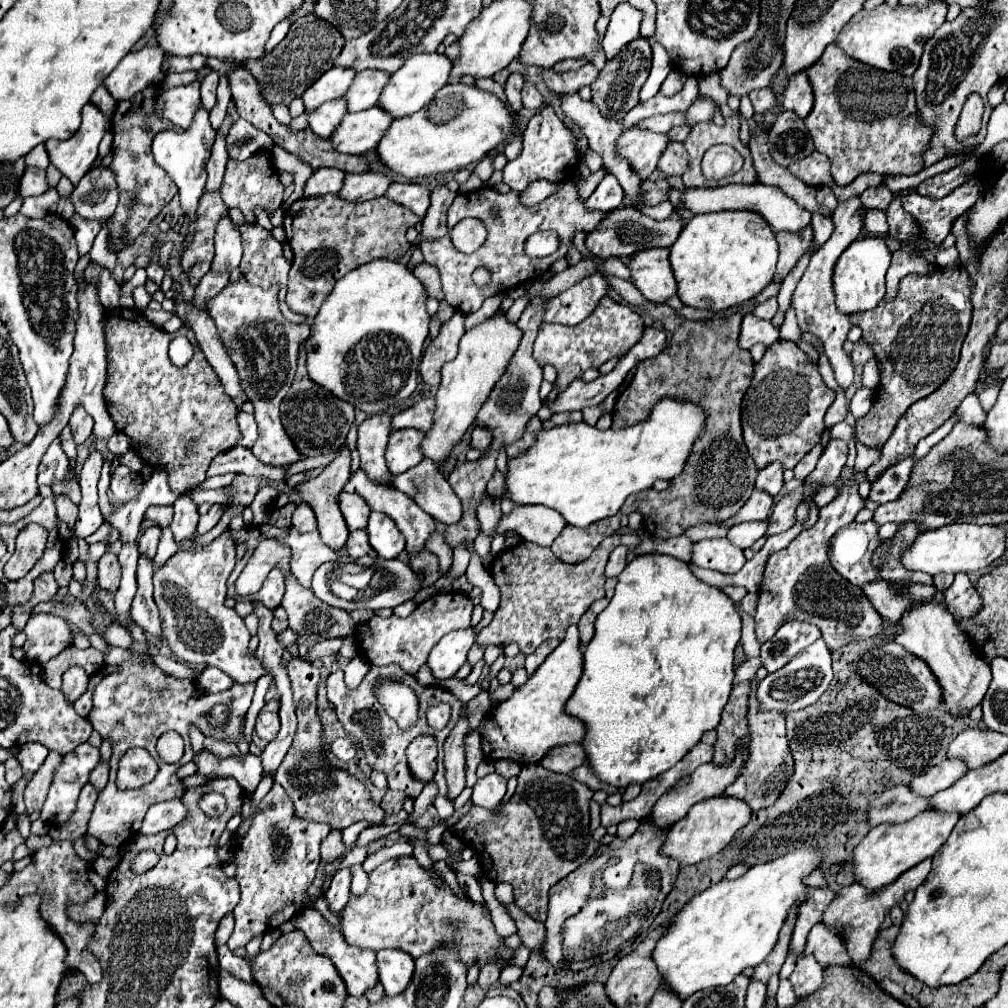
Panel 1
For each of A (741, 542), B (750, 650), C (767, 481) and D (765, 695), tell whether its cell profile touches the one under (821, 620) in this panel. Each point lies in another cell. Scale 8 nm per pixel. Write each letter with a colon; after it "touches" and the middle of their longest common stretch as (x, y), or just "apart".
A: apart
B: touches (754, 631)
C: apart
D: touches (826, 644)

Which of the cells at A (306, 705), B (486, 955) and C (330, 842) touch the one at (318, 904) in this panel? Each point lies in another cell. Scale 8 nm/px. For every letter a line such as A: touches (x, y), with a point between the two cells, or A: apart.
A: touches (295, 809)
B: touches (341, 919)
C: touches (319, 846)

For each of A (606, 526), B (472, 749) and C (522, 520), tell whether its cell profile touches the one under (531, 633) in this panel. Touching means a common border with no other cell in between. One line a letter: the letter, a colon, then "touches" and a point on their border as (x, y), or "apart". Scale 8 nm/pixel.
A: touches (579, 561)
B: apart
C: touches (534, 543)

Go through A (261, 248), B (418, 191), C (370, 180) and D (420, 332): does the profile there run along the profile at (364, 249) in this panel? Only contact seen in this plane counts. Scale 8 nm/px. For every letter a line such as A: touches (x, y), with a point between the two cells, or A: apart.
A: touches (288, 273)
B: touches (403, 205)
C: touches (358, 200)
D: touches (347, 273)

